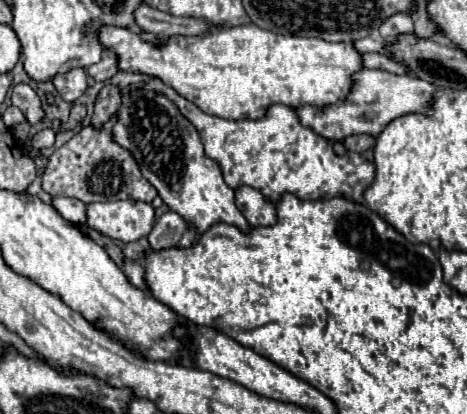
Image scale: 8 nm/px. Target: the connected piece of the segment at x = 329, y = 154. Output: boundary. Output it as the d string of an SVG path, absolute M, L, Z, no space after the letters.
M152 78L146 84L146 88L164 92L178 106L178 110L196 126L206 156L220 164L224 180L230 188L238 188L242 184L252 186L260 190L274 204L286 192L292 192L304 200L348 196L354 202L362 202L362 194L374 178L372 162L364 160L356 152L346 152L344 156L336 156L332 150L332 142L316 134L312 128L302 126L294 108L290 106L274 104L260 120L232 122L202 112L194 102L180 96L160 78Z

